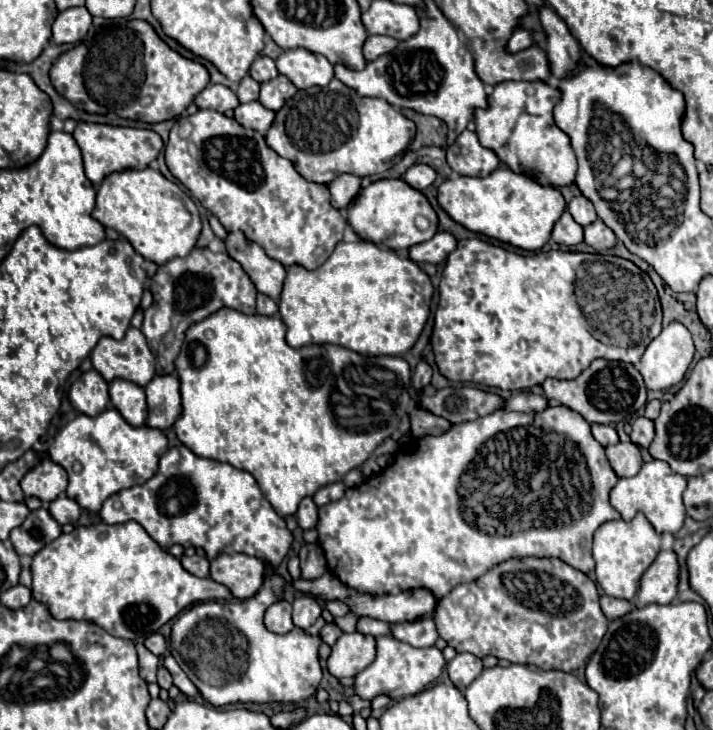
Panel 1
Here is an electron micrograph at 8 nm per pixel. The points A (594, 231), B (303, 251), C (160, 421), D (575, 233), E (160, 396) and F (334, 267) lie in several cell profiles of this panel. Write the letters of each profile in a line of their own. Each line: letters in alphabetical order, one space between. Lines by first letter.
A
B
C E
D
F

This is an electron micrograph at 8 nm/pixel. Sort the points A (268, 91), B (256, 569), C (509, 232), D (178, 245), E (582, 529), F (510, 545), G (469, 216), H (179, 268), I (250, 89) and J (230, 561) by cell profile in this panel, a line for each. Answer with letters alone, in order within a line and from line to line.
A
B J
C G
D
E F
H
I

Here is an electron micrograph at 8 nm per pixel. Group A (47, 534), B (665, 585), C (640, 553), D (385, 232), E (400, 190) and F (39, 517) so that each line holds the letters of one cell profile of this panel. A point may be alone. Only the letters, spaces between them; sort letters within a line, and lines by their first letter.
A F
B
C
D E

